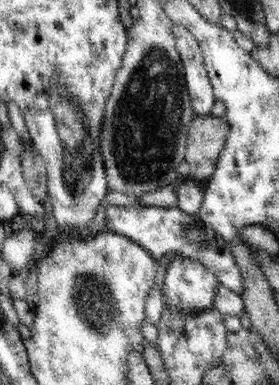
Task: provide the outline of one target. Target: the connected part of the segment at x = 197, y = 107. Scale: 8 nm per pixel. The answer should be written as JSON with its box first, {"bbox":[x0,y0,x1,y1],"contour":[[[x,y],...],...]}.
{"bbox":[173,23,217,116],"contour":[[[173,23],[176,48],[184,64],[185,83],[196,116],[209,116],[217,98],[203,62],[203,55],[196,38],[184,26]]]}

